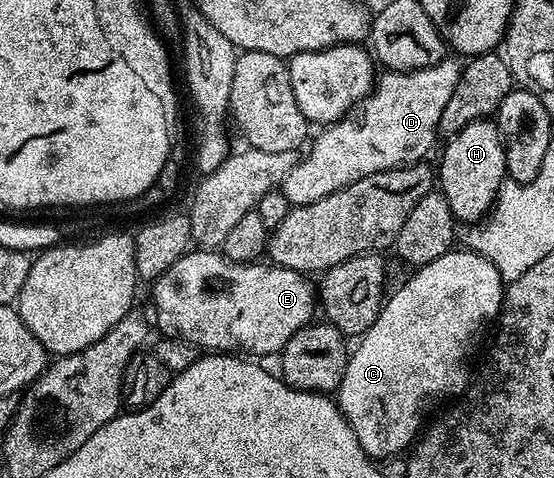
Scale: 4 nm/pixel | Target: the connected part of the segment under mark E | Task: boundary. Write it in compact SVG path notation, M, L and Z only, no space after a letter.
M203 248L193 249L191 252L181 256L176 263L172 265L161 278L155 279L151 283L152 286L152 306L156 309L154 315L155 325L160 325L160 334L164 336L175 336L184 338L188 342L192 342L195 346L199 346L208 352L239 352L244 356L260 356L256 354L272 354L279 355L284 349L286 343L290 340L290 336L294 336L303 326L313 321L315 312L318 310L318 294L307 277L298 273L297 270L287 270L275 264L267 264L268 266L260 266L261 264L249 264L247 262L231 262L229 258L224 257L223 253L216 250L205 250Z

